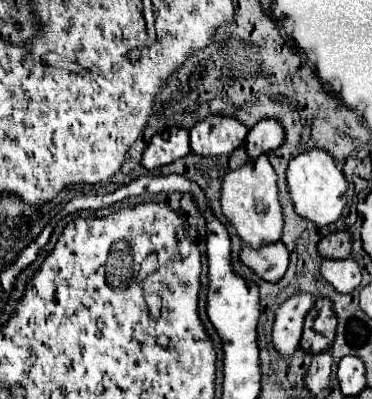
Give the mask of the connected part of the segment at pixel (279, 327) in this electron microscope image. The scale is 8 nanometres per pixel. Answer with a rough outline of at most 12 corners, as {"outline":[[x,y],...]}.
{"outline":[[311,294],[287,298],[275,314],[271,342],[281,358],[297,350]]}

